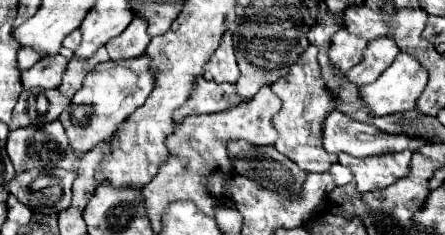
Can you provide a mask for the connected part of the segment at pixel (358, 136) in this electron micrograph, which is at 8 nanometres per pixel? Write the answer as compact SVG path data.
M331 112L325 120L325 128L323 128L323 146L327 152L339 154L351 154L357 158L367 158L367 156L377 156L377 154L391 154L391 152L401 152L401 150L411 150L415 152L417 148L429 144L429 140L425 138L411 138L411 136L389 136L387 132L379 132L379 128L375 128L373 124L363 124L357 120L351 120L349 116L341 114L341 112Z

